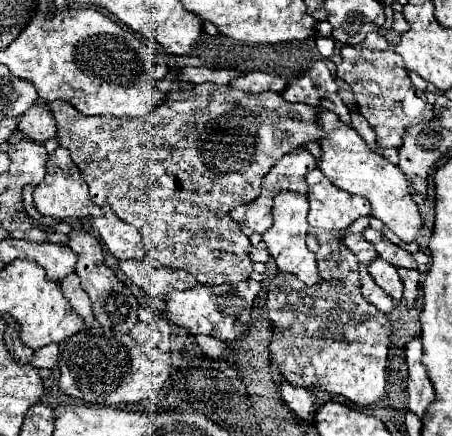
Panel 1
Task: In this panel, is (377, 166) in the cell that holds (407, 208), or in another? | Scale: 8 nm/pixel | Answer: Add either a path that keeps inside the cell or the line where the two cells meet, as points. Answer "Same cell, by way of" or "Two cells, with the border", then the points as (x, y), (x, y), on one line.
Same cell, by way of (394, 211)

